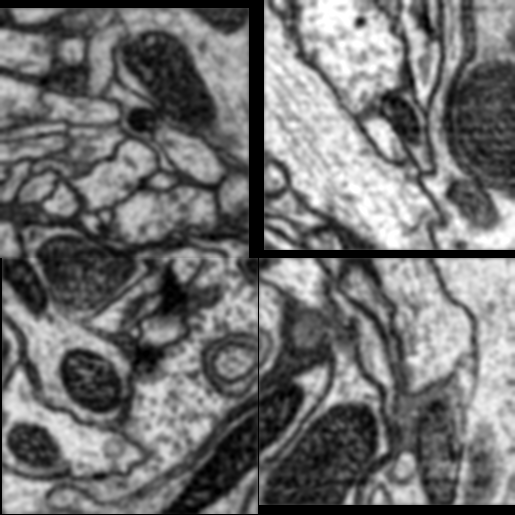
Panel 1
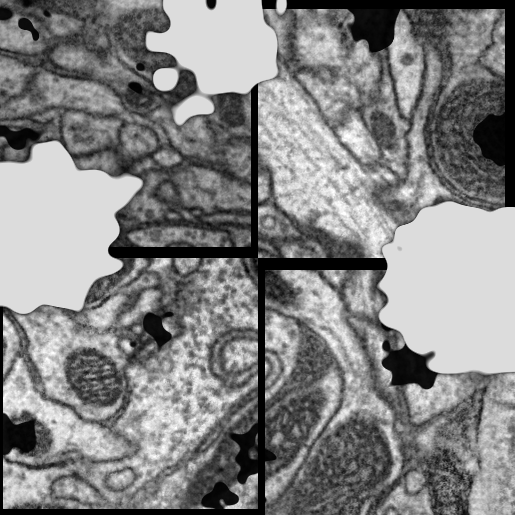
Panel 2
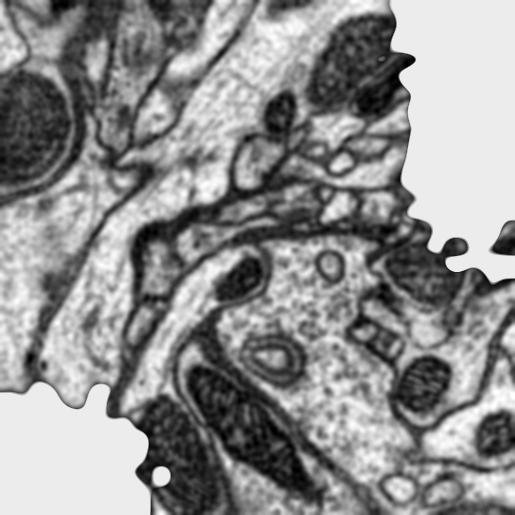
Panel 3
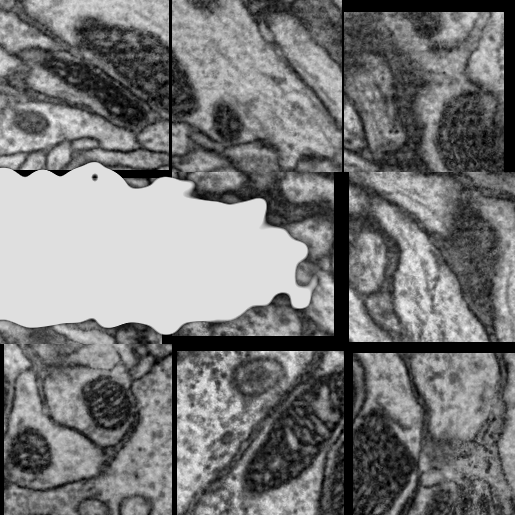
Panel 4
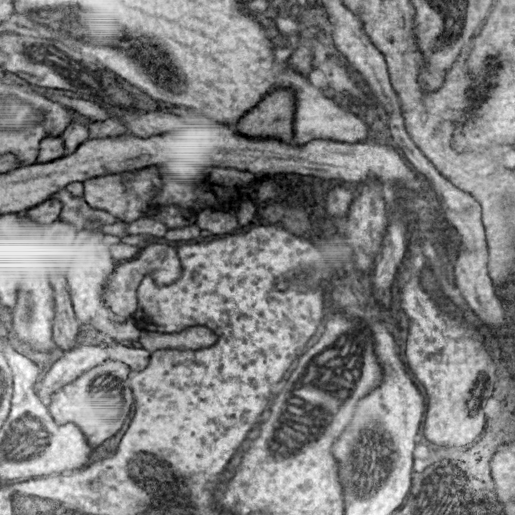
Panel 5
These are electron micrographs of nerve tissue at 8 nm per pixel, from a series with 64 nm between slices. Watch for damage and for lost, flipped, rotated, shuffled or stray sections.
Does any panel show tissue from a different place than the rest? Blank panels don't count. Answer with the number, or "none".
none

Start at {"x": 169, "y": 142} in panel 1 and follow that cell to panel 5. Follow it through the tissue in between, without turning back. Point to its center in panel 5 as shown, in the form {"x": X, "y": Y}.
{"x": 143, "y": 124}

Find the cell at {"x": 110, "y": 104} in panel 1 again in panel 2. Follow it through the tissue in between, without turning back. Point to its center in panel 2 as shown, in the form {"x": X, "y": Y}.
{"x": 48, "y": 90}

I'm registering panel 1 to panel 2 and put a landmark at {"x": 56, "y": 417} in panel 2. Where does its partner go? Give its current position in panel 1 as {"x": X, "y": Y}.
{"x": 54, "y": 422}

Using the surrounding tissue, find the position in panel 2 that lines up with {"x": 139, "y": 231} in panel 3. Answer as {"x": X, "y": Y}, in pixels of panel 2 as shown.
{"x": 365, "y": 240}

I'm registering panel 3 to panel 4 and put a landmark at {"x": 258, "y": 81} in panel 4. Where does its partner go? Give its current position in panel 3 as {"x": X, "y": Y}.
{"x": 250, "y": 70}

